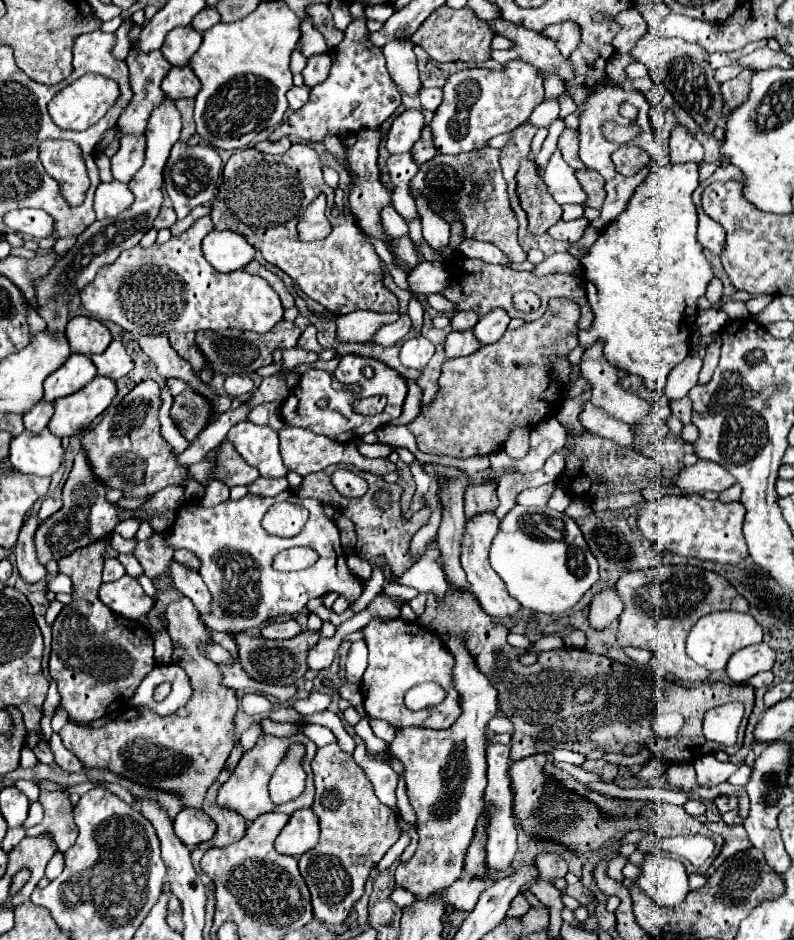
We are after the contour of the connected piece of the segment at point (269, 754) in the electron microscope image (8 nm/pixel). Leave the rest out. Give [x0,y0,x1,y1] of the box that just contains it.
[218,736,316,822]

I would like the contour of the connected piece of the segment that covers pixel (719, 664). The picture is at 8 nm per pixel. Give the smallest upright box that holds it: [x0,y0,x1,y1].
[686,612,762,672]

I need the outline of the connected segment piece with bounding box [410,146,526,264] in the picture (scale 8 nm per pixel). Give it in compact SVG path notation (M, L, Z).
M484 146L480 150L472 150L466 154L456 156L434 156L424 166L420 166L418 174L412 178L412 196L424 194L430 198L436 212L440 212L446 222L450 222L456 214L462 216L466 230L466 238L474 240L486 240L496 244L512 262L524 262L526 252L520 248L516 240L518 222L514 220L514 214L510 212L510 202L506 194L506 182L500 172L500 148Z

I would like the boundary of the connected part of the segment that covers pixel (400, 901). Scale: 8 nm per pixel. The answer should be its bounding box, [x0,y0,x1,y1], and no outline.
[391,887,415,908]

